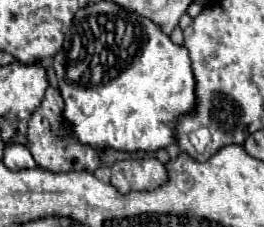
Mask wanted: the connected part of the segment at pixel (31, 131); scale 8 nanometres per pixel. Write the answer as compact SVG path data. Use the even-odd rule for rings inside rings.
M48 87L40 107L32 113L32 117L28 121L28 149L30 149L32 157L36 159L36 163L42 169L50 169L54 173L82 171L82 169L96 171L100 167L98 151L90 149L88 145L78 145L78 141L74 141L74 139L62 139L64 131L66 129L62 125L62 95L58 89Z

